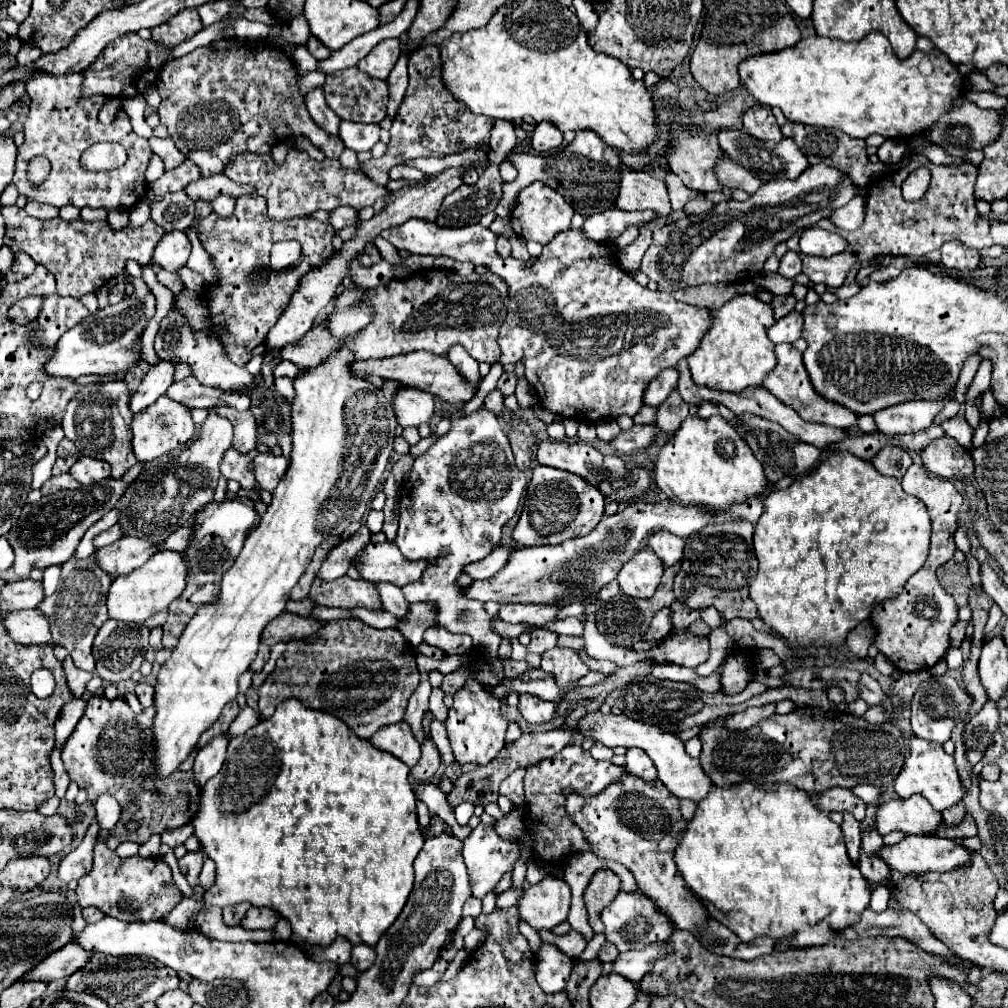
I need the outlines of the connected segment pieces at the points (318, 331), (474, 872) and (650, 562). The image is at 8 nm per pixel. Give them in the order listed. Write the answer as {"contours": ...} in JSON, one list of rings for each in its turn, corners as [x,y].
{"contours":[[[[321,322],[319,326],[311,328],[307,336],[299,340],[299,344],[287,344],[287,348],[279,352],[279,358],[289,360],[297,366],[313,368],[333,352],[333,346],[335,346],[335,338],[329,334],[325,322]]],[[[479,824],[477,828],[473,828],[471,834],[463,842],[463,858],[465,858],[465,866],[469,872],[469,880],[471,880],[471,894],[475,898],[483,898],[487,892],[491,892],[501,880],[501,876],[513,870],[519,854],[521,854],[519,844],[505,842],[496,833],[493,825]]],[[[645,548],[643,552],[637,552],[635,558],[631,558],[627,564],[623,564],[617,582],[621,592],[631,598],[651,598],[661,582],[663,570],[665,566],[655,556],[655,552]]]]}

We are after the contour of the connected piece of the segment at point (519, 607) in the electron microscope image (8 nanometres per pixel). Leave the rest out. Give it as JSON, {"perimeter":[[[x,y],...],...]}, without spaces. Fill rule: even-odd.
{"perimeter":[[[501,604],[499,618],[505,622],[525,622],[525,624],[545,624],[557,616],[555,606],[539,606],[539,604]]]}

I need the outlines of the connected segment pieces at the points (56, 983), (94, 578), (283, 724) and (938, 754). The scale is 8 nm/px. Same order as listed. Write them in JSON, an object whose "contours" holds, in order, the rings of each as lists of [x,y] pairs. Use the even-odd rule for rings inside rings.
{"contours":[[[[69,942],[63,948],[59,948],[57,952],[53,952],[51,956],[47,956],[47,960],[39,962],[31,972],[21,976],[19,982],[23,982],[23,980],[25,982],[45,982],[48,984],[45,996],[52,995],[64,986],[64,981],[73,972],[83,968],[89,958],[91,958],[91,952]]],[[[71,558],[63,564],[57,592],[39,604],[39,610],[43,610],[49,616],[51,634],[57,640],[57,644],[67,648],[75,666],[87,672],[95,670],[95,658],[91,654],[91,644],[93,644],[97,630],[107,620],[105,600],[107,600],[107,590],[111,582],[113,578],[105,574],[101,568],[97,568],[97,564],[91,562],[91,558],[85,558],[85,560]]],[[[295,698],[285,700],[277,706],[275,714],[269,720],[261,720],[255,728],[247,730],[243,736],[237,736],[231,740],[221,772],[201,788],[201,806],[193,820],[193,828],[195,828],[193,834],[199,840],[203,852],[217,866],[217,880],[209,890],[205,890],[203,900],[207,906],[219,906],[219,908],[229,904],[241,904],[241,902],[271,908],[281,918],[289,920],[291,932],[293,932],[291,942],[295,942],[297,946],[301,944],[329,946],[337,936],[347,938],[353,946],[355,944],[375,946],[381,934],[397,920],[413,888],[413,860],[417,852],[423,848],[423,840],[425,840],[421,826],[417,822],[415,804],[417,804],[417,798],[409,782],[409,768],[401,760],[395,760],[395,756],[373,748],[369,740],[357,738],[349,730],[349,726],[343,724],[339,718],[319,710],[305,708]]],[[[917,736],[909,738],[909,750],[911,750],[911,756],[905,760],[905,764],[895,780],[895,792],[899,794],[899,798],[909,798],[913,794],[921,794],[931,802],[931,806],[937,812],[943,812],[943,810],[959,804],[965,796],[965,788],[959,780],[955,758],[949,756],[943,750],[943,746],[939,746],[935,742],[927,742]]]]}

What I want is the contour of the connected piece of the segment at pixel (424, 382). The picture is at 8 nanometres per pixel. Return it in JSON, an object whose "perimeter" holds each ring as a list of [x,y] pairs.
{"perimeter":[[[409,352],[409,354],[393,356],[393,358],[357,360],[353,364],[353,372],[367,372],[367,374],[375,374],[375,376],[381,376],[381,378],[397,380],[397,382],[401,382],[405,386],[425,390],[425,392],[441,398],[447,404],[465,404],[479,390],[479,384],[467,384],[467,380],[463,380],[463,376],[459,376],[459,372],[449,364],[447,358],[435,356],[433,352]]]}

